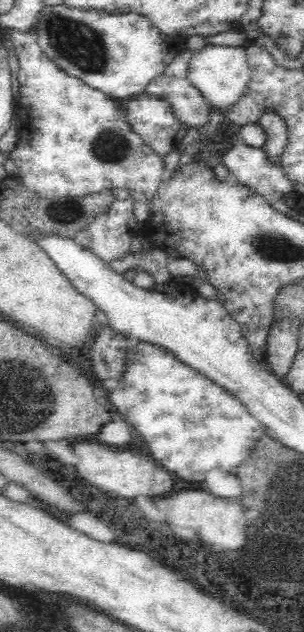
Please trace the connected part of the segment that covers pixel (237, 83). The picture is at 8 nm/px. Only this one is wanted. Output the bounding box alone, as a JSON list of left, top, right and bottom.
[189,46,251,116]

